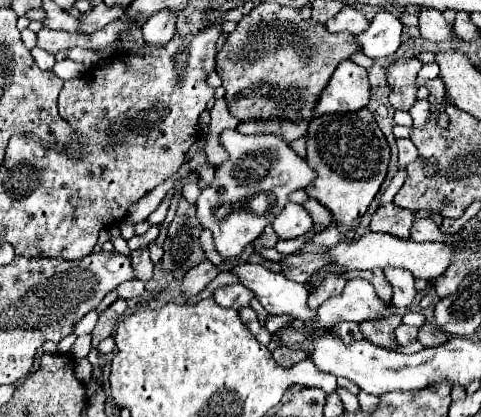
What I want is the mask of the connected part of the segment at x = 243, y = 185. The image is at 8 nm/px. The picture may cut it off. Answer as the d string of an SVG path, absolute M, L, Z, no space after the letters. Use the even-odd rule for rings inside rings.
M236 129L222 133L222 145L228 151L228 161L216 167L214 183L208 185L196 201L196 217L204 229L212 231L214 249L224 257L238 257L242 249L254 241L266 225L288 203L288 195L296 189L304 189L316 177L316 173L300 159L290 145L276 135L242 135ZM264 195L268 199L262 211L254 209L254 201Z

